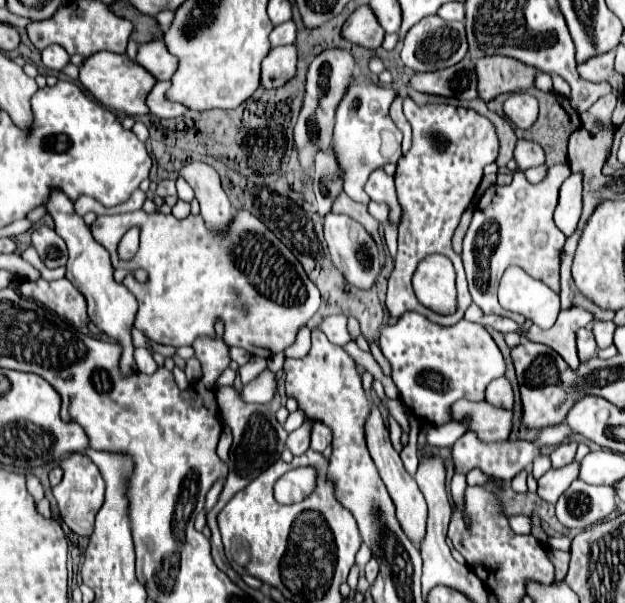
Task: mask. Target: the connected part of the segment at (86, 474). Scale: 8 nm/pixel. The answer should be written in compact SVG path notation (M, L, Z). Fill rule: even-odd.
M69 455L65 461L61 461L63 469L63 481L53 487L53 497L57 499L59 513L65 521L65 525L75 533L75 535L91 535L93 533L93 519L103 503L105 495L105 481L101 477L99 467L87 457L87 455Z

